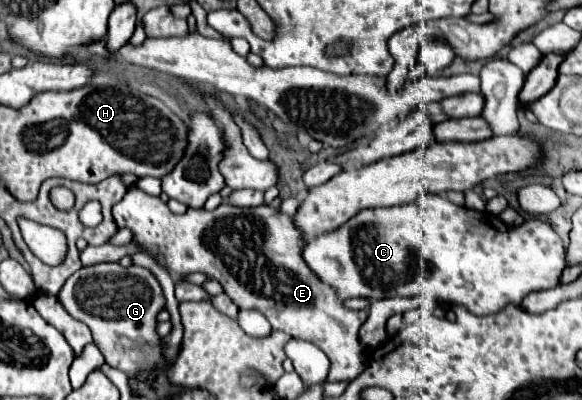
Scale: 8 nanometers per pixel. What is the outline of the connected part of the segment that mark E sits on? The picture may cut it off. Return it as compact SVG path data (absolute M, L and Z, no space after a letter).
M129 187L125 199L121 199L119 203L113 205L113 217L115 217L115 223L117 223L119 227L127 227L127 229L131 229L131 231L133 231L133 239L135 239L143 249L147 249L147 251L151 251L155 257L159 257L159 261L161 261L161 263L163 263L173 275L189 275L189 273L195 273L195 271L207 273L211 279L221 281L221 285L225 287L225 293L227 293L227 295L229 295L229 297L241 307L241 309L257 309L259 313L263 313L263 315L267 317L267 321L271 323L271 327L273 327L275 331L283 331L283 333L287 333L289 337L303 339L303 341L309 341L309 343L321 347L321 351L325 351L325 355L327 355L329 361L331 361L331 371L329 371L327 381L347 381L347 383L349 383L349 381L353 381L353 379L355 379L365 367L367 367L367 359L365 359L363 349L361 349L361 343L359 343L359 327L367 321L369 311L347 309L347 307L343 305L343 301L337 297L337 291L335 291L333 287L329 287L327 283L323 283L323 281L321 281L321 279L319 279L319 277L307 267L307 263L303 261L303 255L301 255L301 251L303 251L303 247L305 247L305 239L303 239L299 227L295 225L293 217L283 215L279 209L273 209L273 207L269 207L269 205L257 205L257 207L241 209L241 207L233 207L233 205L229 205L229 203L221 203L215 211L189 209L185 215L175 215L175 213L169 211L167 203L163 203L159 197L147 195L145 191L137 189L137 187Z

